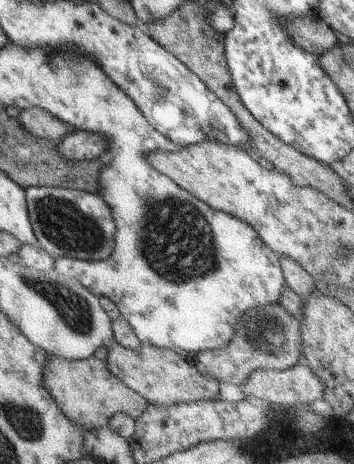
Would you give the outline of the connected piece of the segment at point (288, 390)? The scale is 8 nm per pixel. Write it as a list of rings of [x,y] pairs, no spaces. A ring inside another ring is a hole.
[[[306,363],[288,369],[258,369],[242,386],[245,396],[269,402],[271,406],[297,407],[321,399],[325,384]]]

